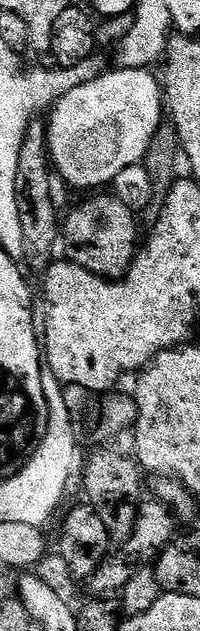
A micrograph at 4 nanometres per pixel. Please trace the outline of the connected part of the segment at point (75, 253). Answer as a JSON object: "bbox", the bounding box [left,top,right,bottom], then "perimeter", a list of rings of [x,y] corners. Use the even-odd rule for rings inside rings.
{"bbox":[61,192,141,280],"perimeter":[[[99,192],[96,198],[83,202],[61,222],[61,250],[66,261],[77,264],[102,278],[118,280],[127,273],[135,260],[141,242],[139,226],[135,223],[136,211],[125,208],[114,193]],[[107,193],[107,194],[103,194]]]}

